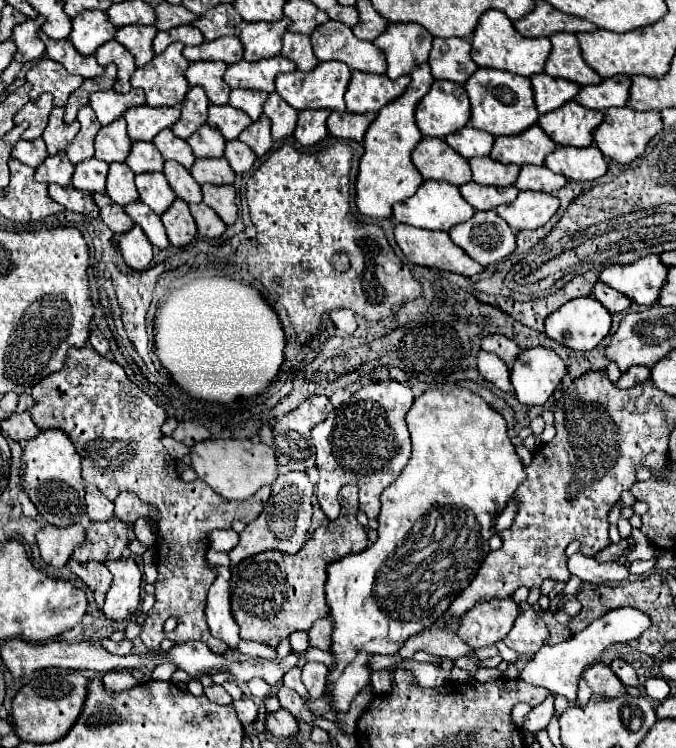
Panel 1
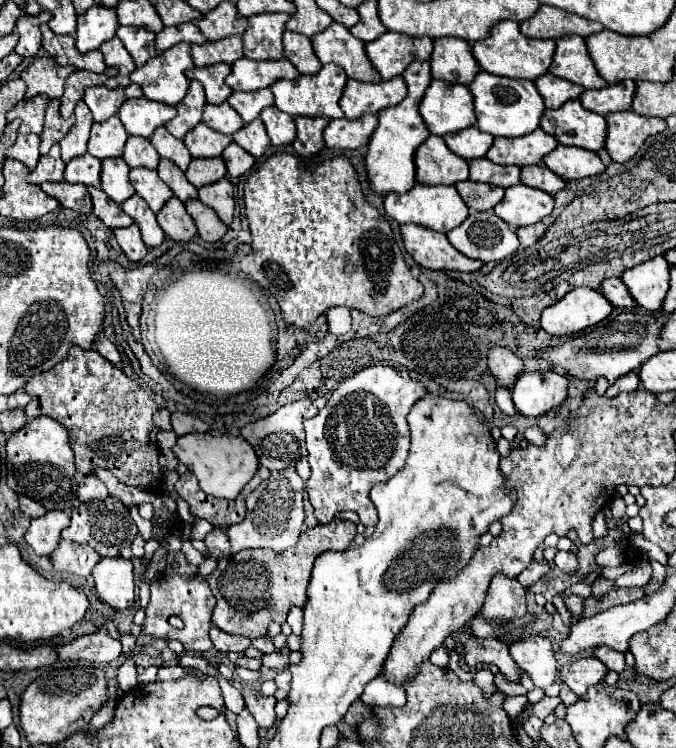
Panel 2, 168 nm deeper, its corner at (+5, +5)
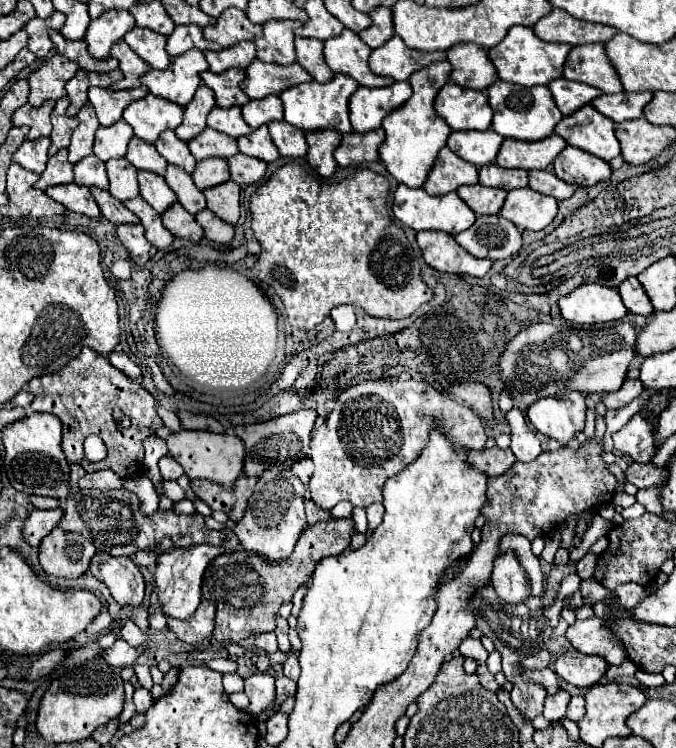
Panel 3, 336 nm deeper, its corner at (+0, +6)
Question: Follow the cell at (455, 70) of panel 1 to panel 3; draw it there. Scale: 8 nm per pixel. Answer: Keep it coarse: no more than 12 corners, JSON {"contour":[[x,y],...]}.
{"contour":[[478,44],[448,50],[450,80],[486,90],[498,80],[496,66]]}

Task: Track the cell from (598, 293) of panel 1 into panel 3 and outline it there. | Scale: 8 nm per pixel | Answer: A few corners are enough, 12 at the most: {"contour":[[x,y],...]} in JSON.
{"contour":[[638,278],[618,286],[632,314],[650,316],[654,308]]}

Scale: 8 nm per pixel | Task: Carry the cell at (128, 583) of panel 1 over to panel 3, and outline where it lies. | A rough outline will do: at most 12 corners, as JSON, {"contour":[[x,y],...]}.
{"contour":[[96,552],[90,572],[122,606],[142,604],[146,582],[134,560]]}

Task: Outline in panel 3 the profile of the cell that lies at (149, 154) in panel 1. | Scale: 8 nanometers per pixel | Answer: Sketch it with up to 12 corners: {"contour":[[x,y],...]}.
{"contour":[[130,140],[126,160],[160,176],[168,162],[154,144]]}

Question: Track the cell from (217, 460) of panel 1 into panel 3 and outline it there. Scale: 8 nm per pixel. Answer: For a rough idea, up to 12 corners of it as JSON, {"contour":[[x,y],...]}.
{"contour":[[236,434],[166,438],[190,480],[232,486],[244,470]]}

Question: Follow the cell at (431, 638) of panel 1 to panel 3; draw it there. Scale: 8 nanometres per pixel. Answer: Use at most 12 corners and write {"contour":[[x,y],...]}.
{"contour":[[552,668],[526,670],[528,678],[542,684],[548,694],[560,690]]}

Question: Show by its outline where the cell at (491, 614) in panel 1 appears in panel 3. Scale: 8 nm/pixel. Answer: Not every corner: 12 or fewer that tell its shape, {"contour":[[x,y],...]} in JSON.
{"contour":[[512,550],[498,554],[490,582],[504,602],[530,596],[528,572]]}

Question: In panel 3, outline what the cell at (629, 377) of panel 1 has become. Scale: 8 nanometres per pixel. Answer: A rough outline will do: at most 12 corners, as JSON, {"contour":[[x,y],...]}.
{"contour":[[624,380],[622,388],[604,396],[608,410],[630,404],[644,390],[640,380]]}

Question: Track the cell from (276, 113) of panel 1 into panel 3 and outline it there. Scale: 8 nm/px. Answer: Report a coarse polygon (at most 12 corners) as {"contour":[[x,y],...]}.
{"contour":[[270,122],[270,136],[288,158],[304,158],[304,134],[286,122]]}

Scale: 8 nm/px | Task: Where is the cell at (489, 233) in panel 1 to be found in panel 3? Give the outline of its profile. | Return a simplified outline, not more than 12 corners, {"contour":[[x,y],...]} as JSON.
{"contour":[[478,216],[454,236],[472,256],[500,260],[522,246],[502,216]]}

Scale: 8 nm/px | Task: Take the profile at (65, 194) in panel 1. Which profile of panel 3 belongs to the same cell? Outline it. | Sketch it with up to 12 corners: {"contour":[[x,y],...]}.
{"contour":[[52,186],[46,194],[68,210],[100,216],[86,186]]}

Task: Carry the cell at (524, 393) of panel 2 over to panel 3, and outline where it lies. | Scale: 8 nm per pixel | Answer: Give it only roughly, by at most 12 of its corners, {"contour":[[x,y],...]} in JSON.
{"contour":[[586,396],[544,398],[534,428],[566,446],[586,422]]}

